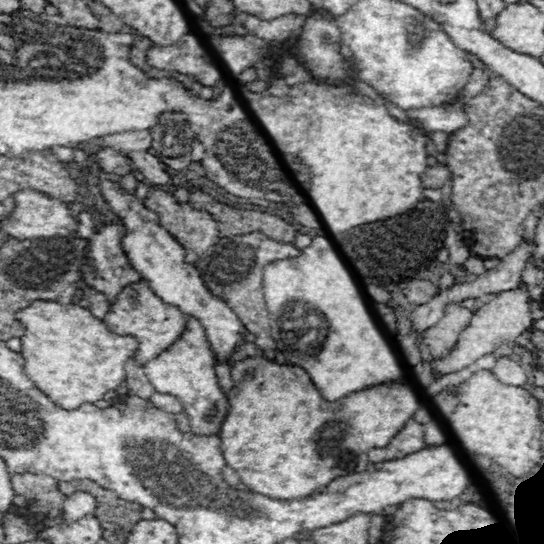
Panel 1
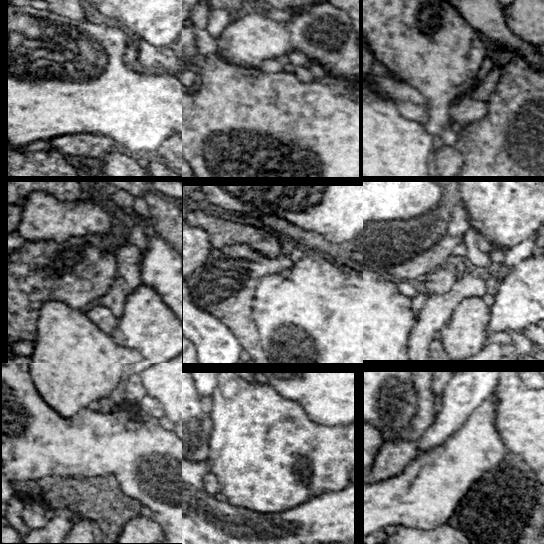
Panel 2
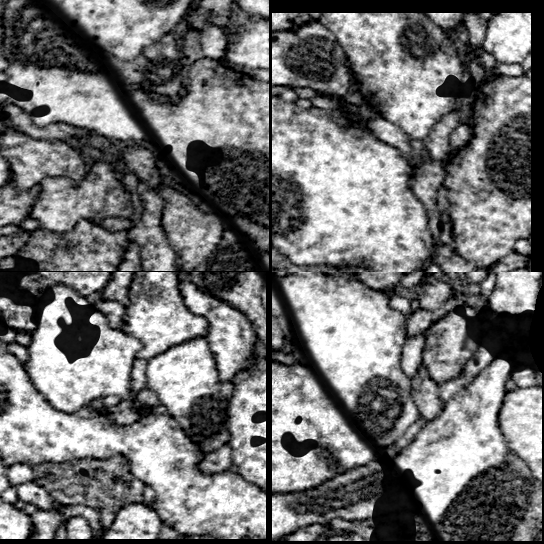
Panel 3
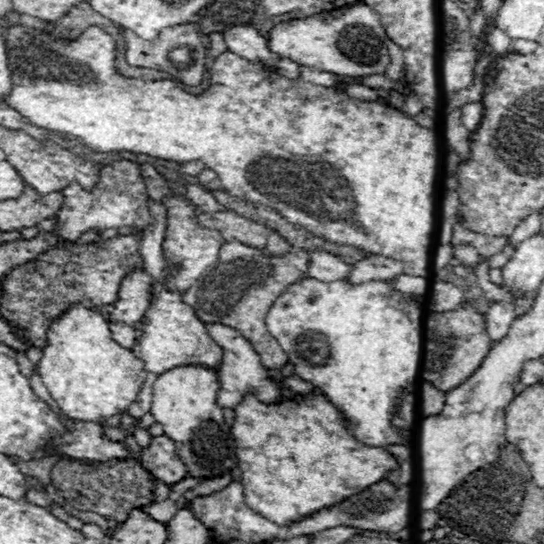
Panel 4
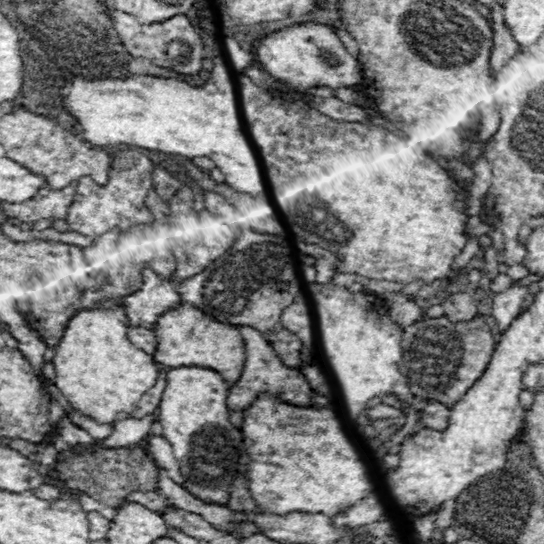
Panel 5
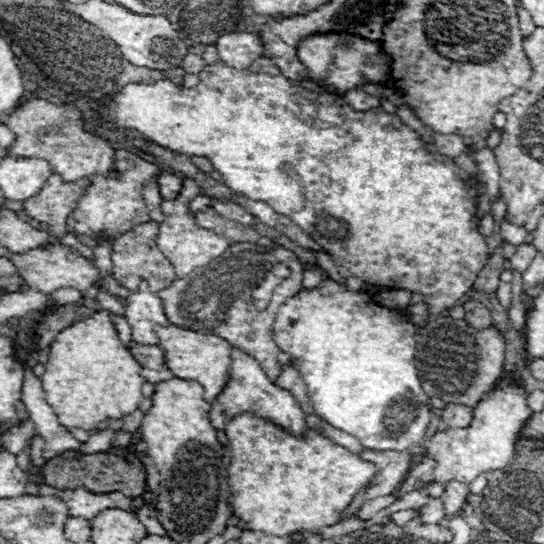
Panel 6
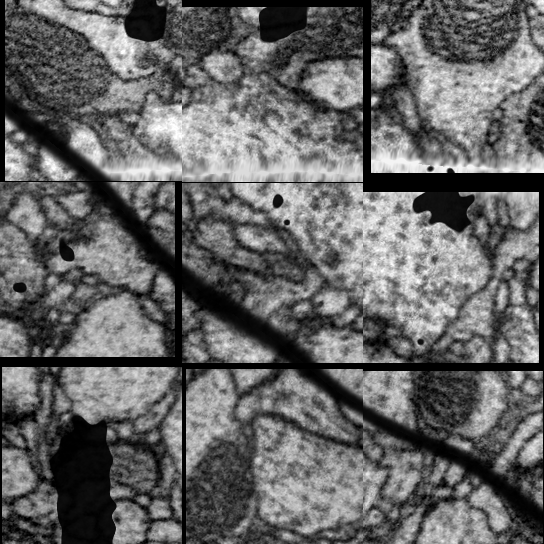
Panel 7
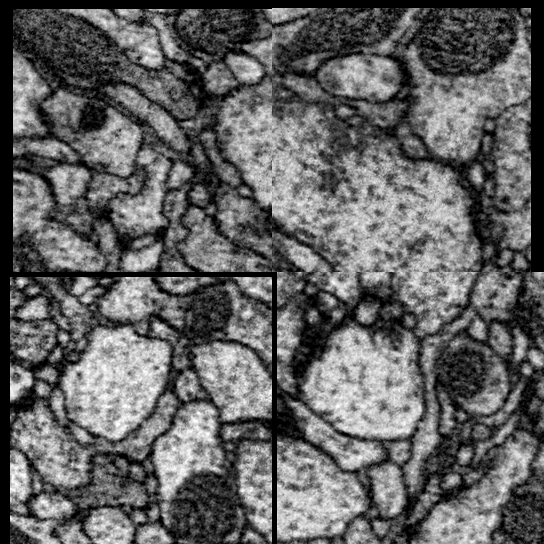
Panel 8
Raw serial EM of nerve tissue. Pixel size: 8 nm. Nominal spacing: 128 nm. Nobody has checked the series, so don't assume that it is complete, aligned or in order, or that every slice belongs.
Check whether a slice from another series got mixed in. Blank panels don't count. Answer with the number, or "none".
none

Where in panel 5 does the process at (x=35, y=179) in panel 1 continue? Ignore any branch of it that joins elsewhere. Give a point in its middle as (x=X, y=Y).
(x=51, y=151)

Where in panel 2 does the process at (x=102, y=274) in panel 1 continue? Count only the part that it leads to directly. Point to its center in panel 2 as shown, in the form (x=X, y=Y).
(x=128, y=280)

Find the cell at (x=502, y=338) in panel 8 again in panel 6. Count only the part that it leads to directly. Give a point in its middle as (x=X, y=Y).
(x=478, y=316)

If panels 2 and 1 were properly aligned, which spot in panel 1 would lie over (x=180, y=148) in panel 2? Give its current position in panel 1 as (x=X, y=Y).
(x=185, y=146)

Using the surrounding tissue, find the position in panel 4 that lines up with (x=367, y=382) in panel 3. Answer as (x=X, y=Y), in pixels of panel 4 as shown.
(x=398, y=376)

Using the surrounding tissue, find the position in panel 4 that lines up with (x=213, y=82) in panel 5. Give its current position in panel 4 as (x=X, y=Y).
(x=211, y=85)

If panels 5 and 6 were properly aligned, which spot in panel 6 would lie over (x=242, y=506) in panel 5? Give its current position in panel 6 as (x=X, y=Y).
(x=227, y=512)

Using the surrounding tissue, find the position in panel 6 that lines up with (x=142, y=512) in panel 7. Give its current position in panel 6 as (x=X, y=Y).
(x=125, y=518)

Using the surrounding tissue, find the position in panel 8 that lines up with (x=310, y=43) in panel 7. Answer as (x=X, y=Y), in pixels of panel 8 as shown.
(x=310, y=37)

